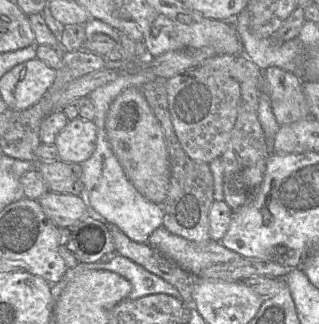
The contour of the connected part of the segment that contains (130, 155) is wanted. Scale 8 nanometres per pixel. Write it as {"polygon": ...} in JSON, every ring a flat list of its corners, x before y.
{"polygon":[[129,87,111,103,105,129,112,151,126,177,147,200,161,205,168,194,171,167,164,135,141,89]]}

